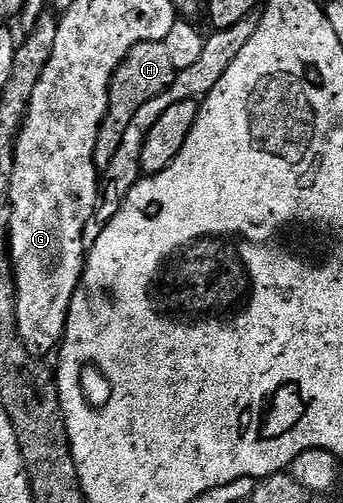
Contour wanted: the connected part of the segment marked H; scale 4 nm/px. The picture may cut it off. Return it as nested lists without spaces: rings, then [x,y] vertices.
[[[145,40],[144,43],[137,44],[126,55],[124,62],[110,80],[110,105],[106,111],[104,122],[100,126],[100,134],[96,138],[94,160],[98,163],[99,169],[106,168],[108,162],[112,162],[112,157],[116,154],[116,149],[120,147],[120,141],[124,138],[128,122],[132,122],[136,110],[140,110],[140,106],[144,106],[144,102],[152,102],[152,98],[156,98],[156,94],[164,94],[164,90],[168,90],[168,86],[172,86],[175,75],[170,55],[161,40]]]

